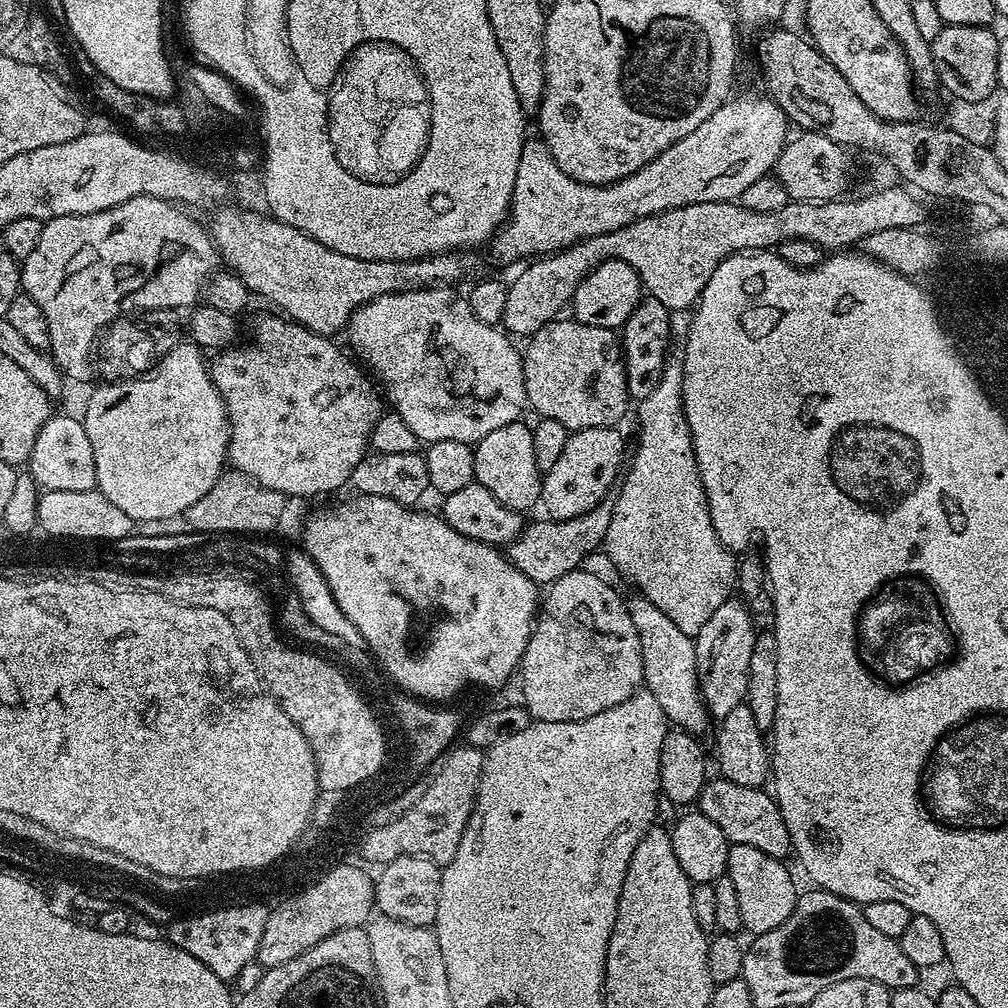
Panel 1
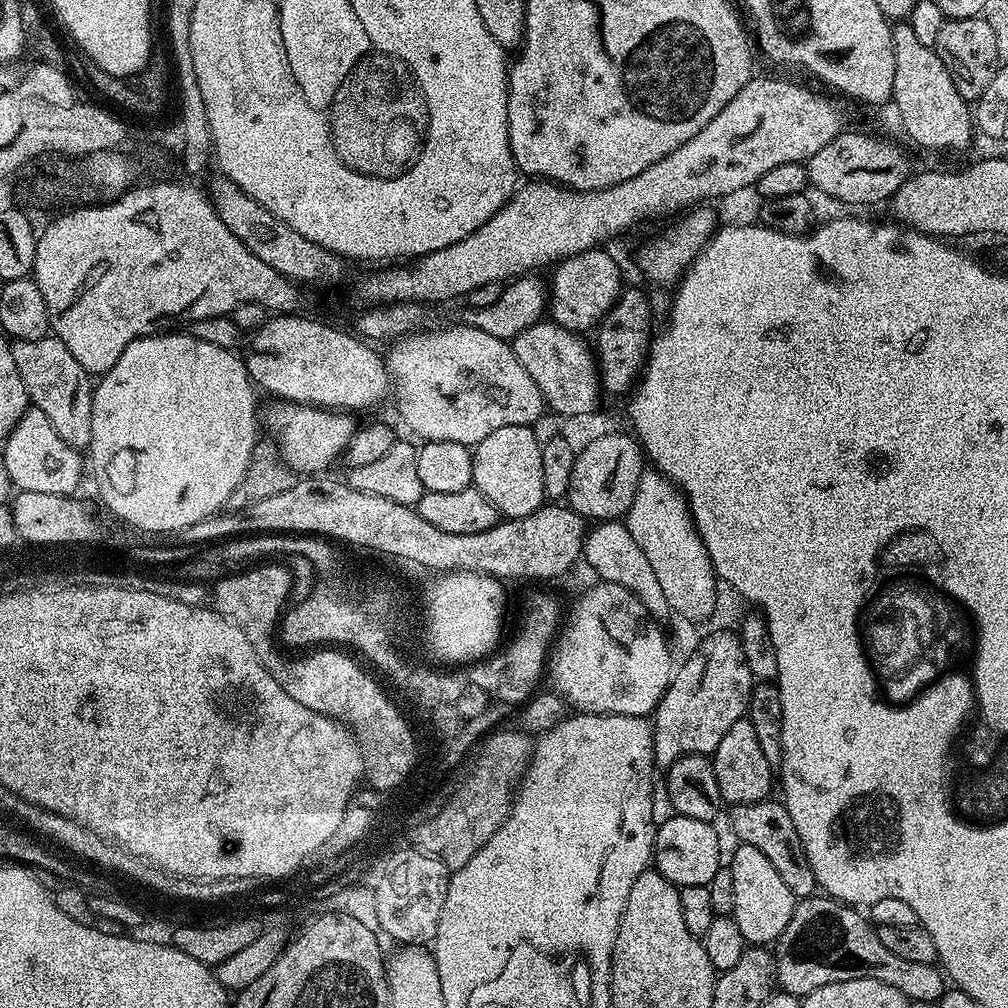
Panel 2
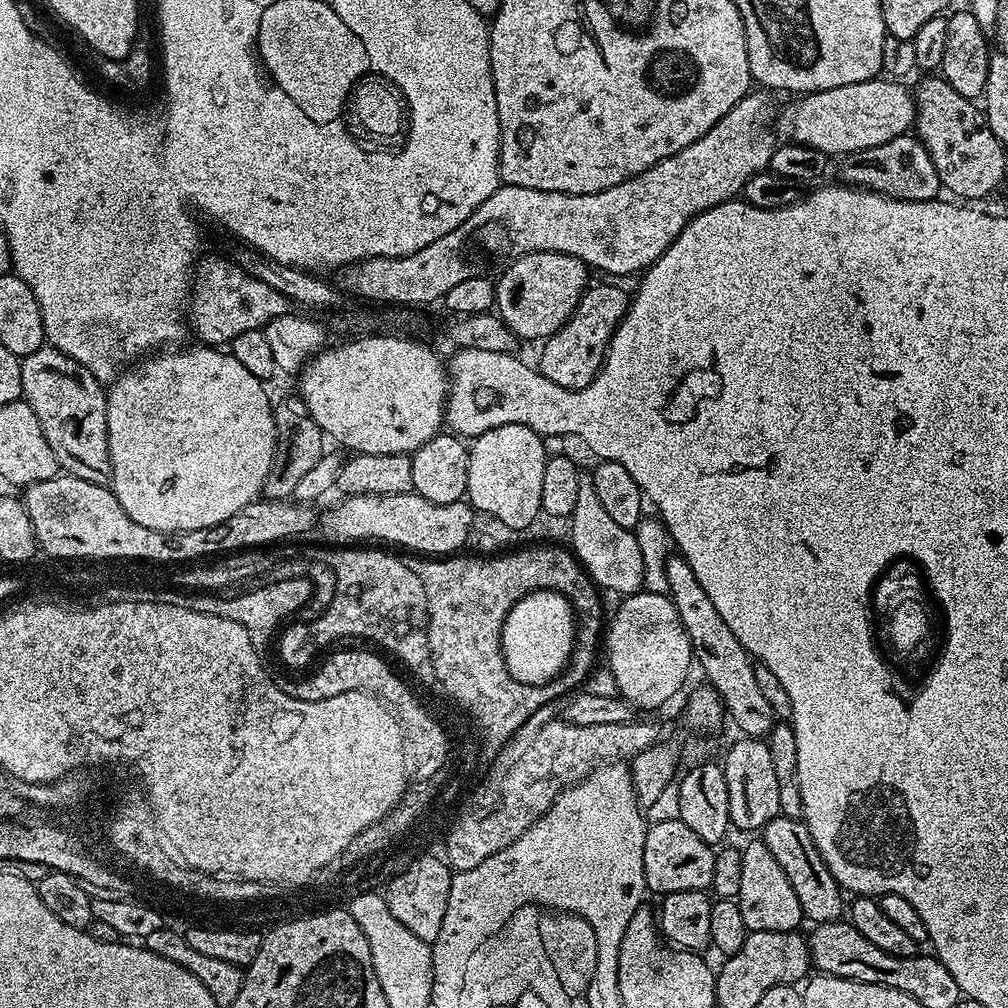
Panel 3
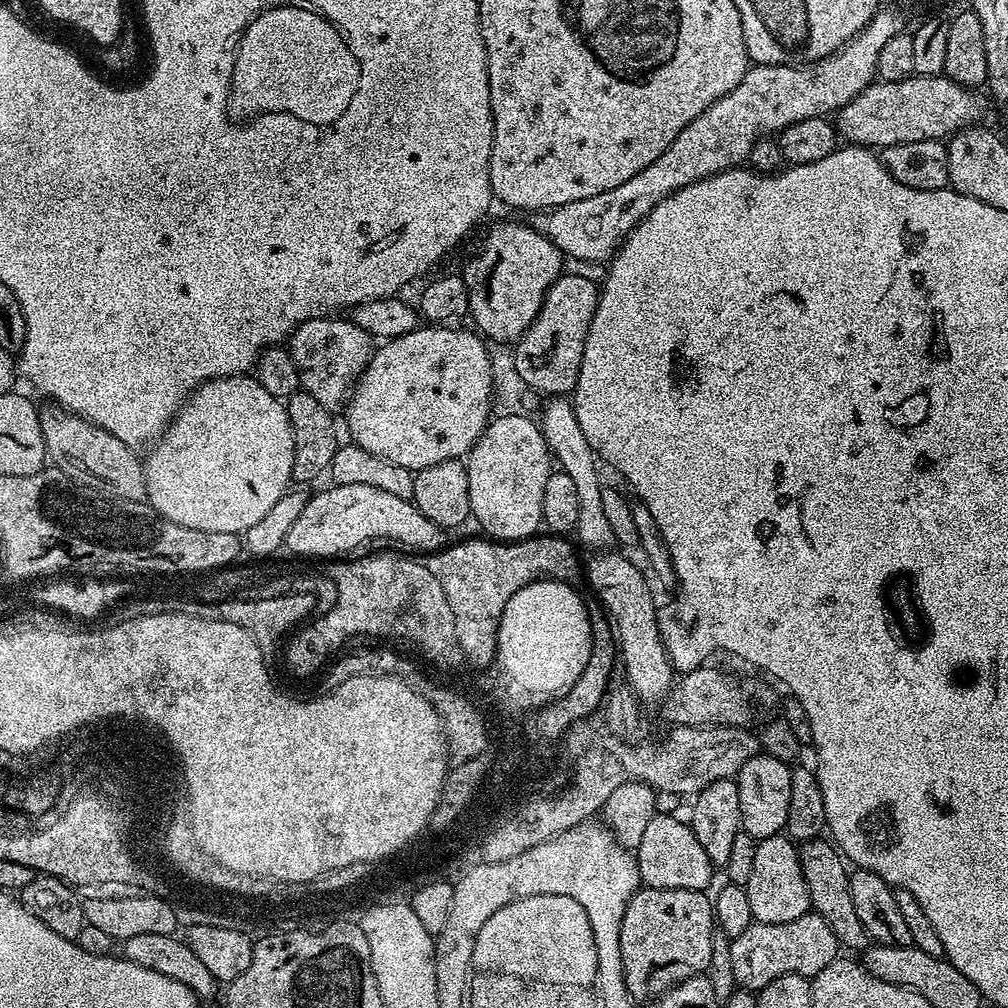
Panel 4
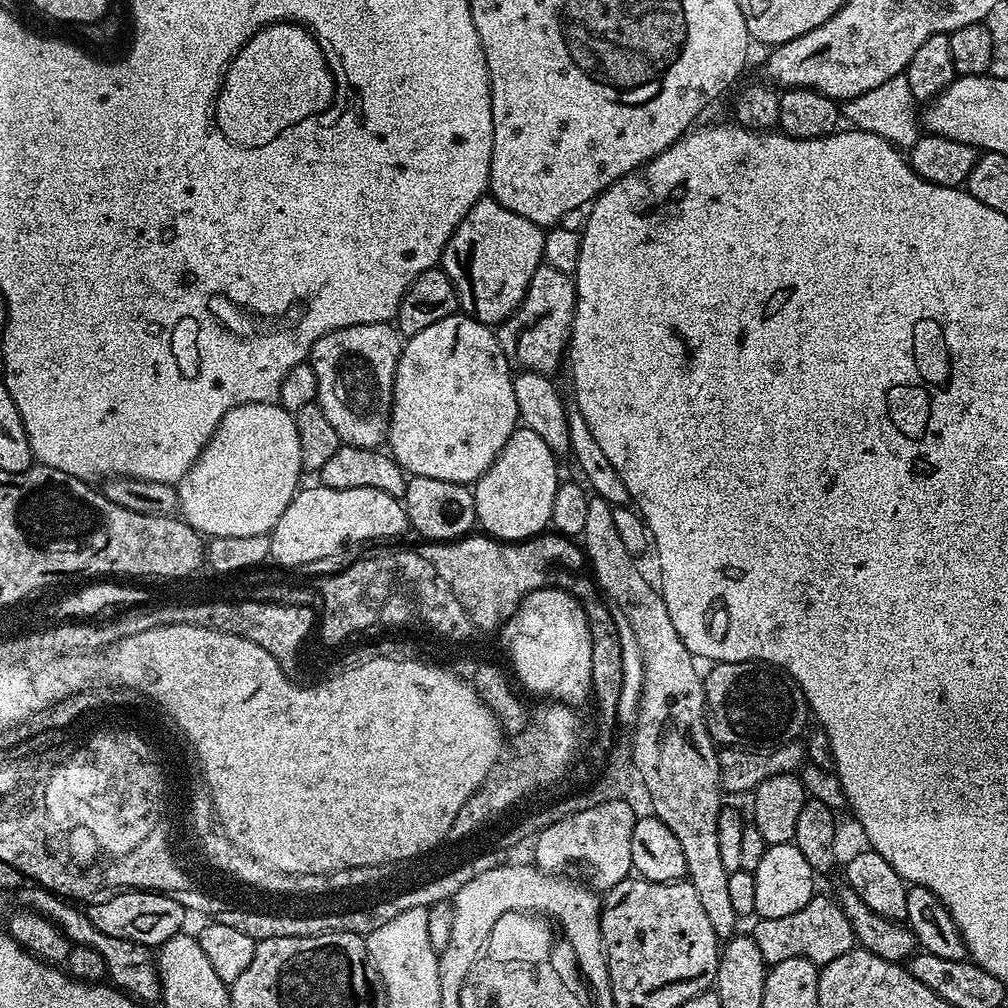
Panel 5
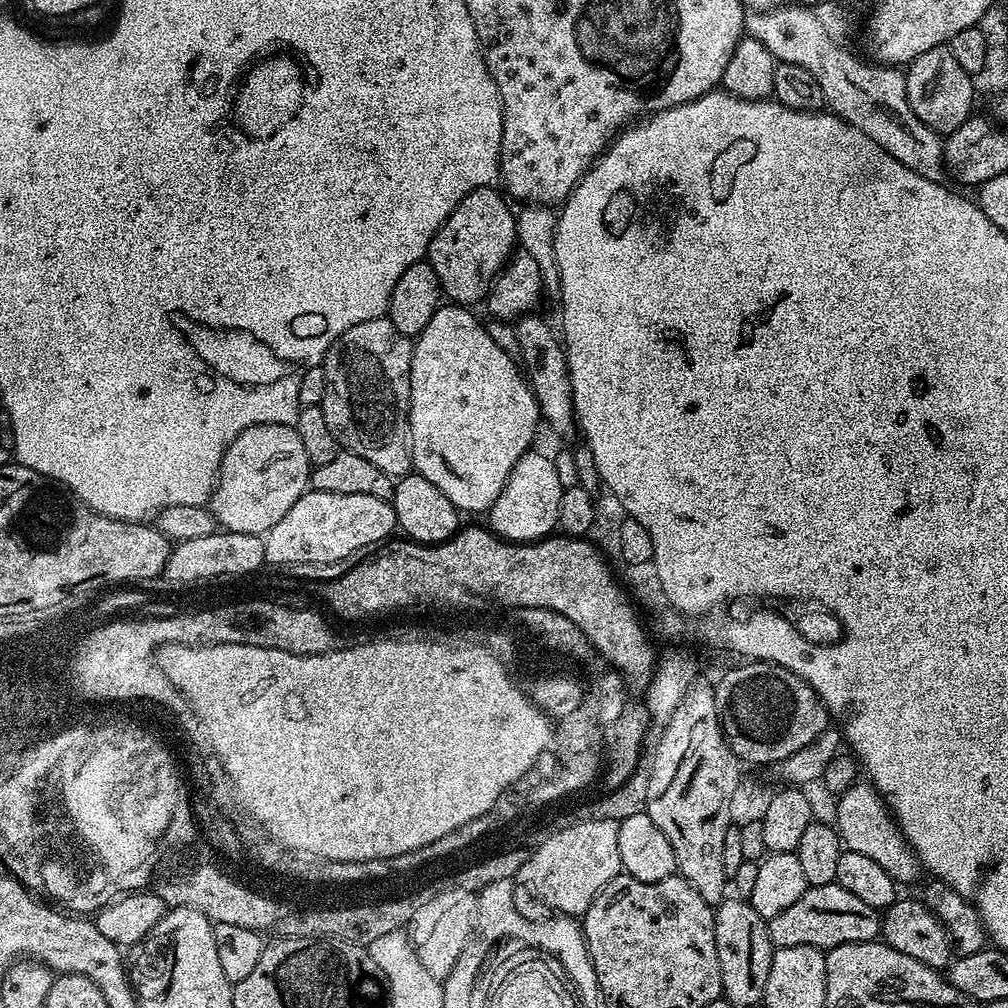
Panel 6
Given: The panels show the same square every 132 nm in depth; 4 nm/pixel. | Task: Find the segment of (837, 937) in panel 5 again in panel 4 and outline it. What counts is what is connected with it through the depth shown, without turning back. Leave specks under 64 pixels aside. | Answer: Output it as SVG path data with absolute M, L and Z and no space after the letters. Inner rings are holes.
M809 910L802 918L794 918L794 922L785 924L753 923L742 934L731 937L730 967L734 969L737 989L759 993L774 978L782 978L782 974L794 974L809 978L818 975L832 960L837 959L838 945L834 930L830 930L830 922L818 913Z

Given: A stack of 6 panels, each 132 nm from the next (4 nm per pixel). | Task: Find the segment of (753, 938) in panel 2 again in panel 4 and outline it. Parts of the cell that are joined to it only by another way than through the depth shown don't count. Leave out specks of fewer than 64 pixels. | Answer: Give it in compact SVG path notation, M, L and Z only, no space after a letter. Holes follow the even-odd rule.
M784 834L757 843L754 866L750 869L750 882L746 887L752 918L757 924L794 922L794 918L802 918L802 914L809 912L812 907L797 845Z

